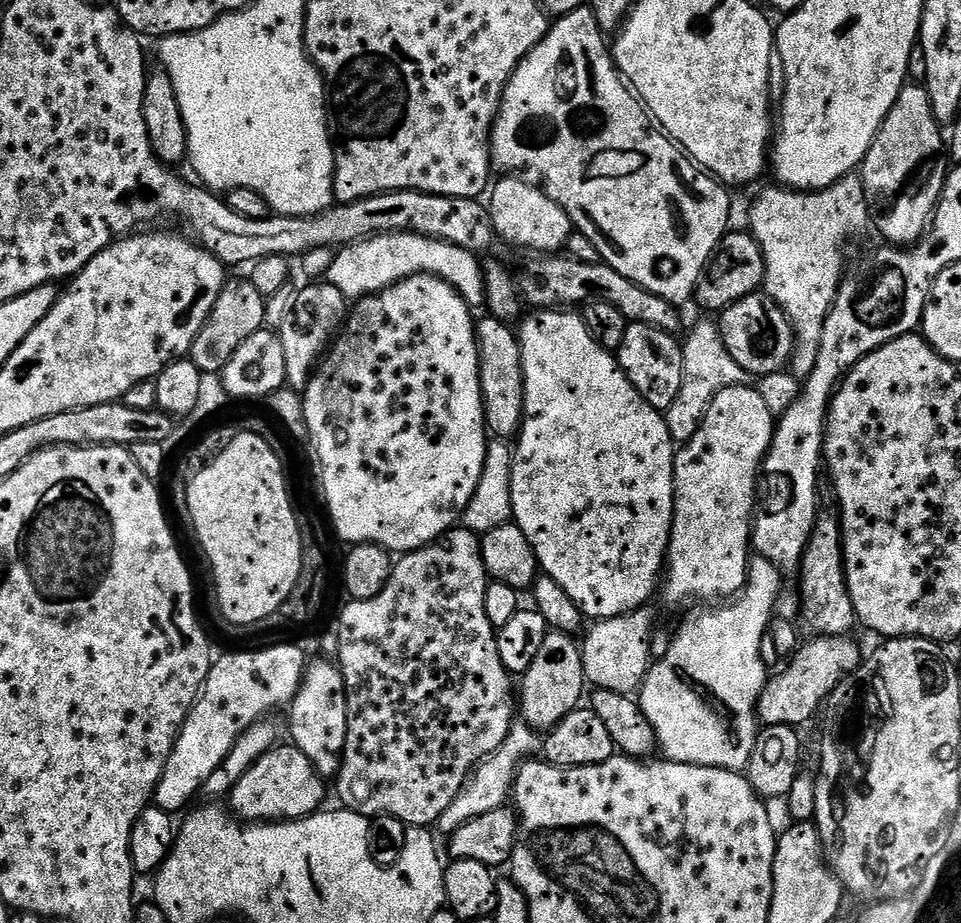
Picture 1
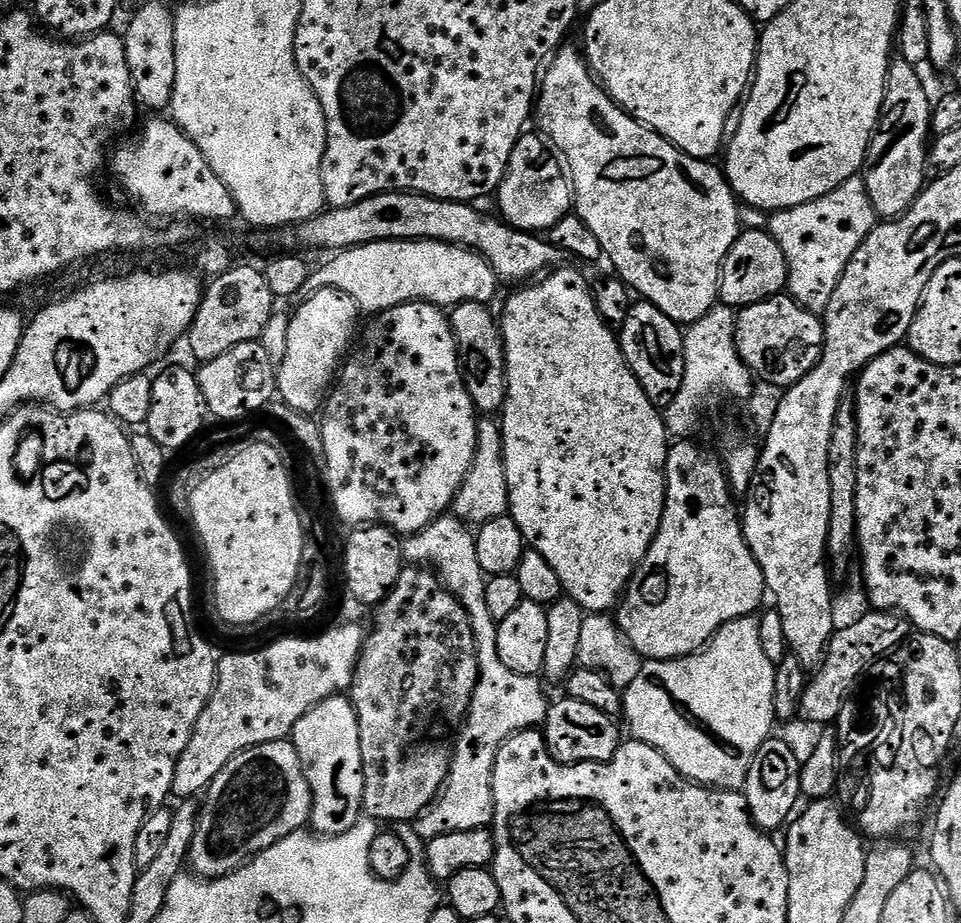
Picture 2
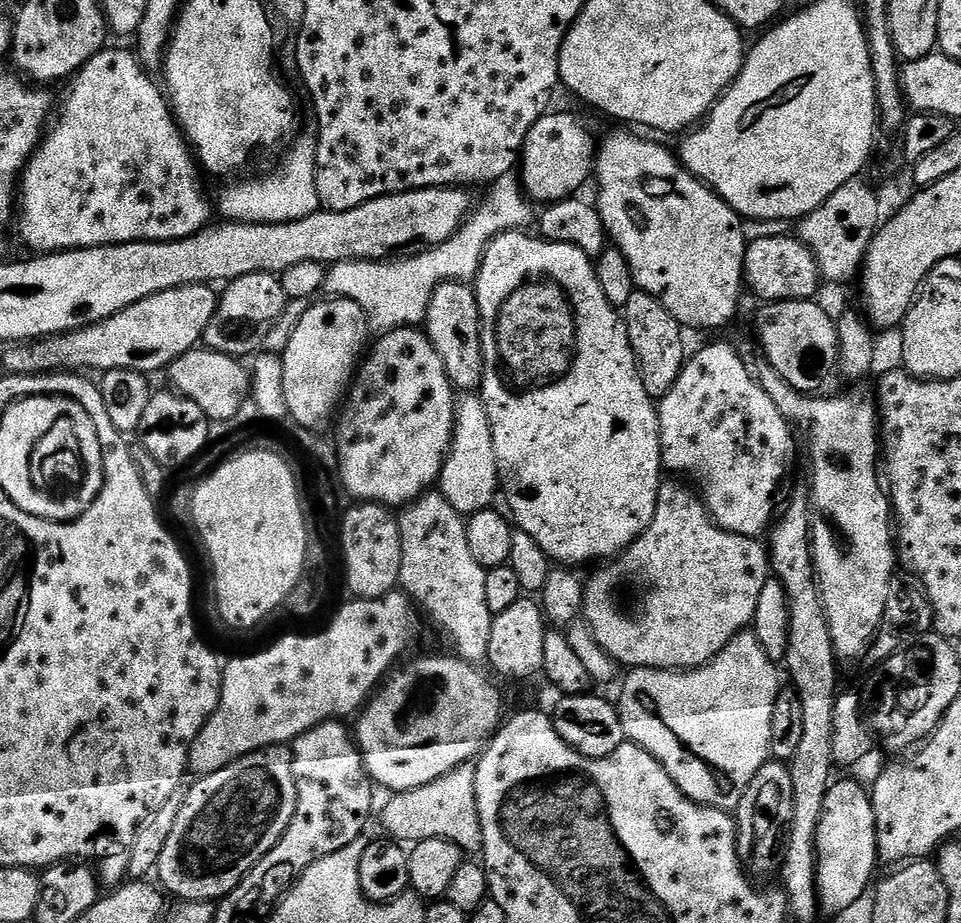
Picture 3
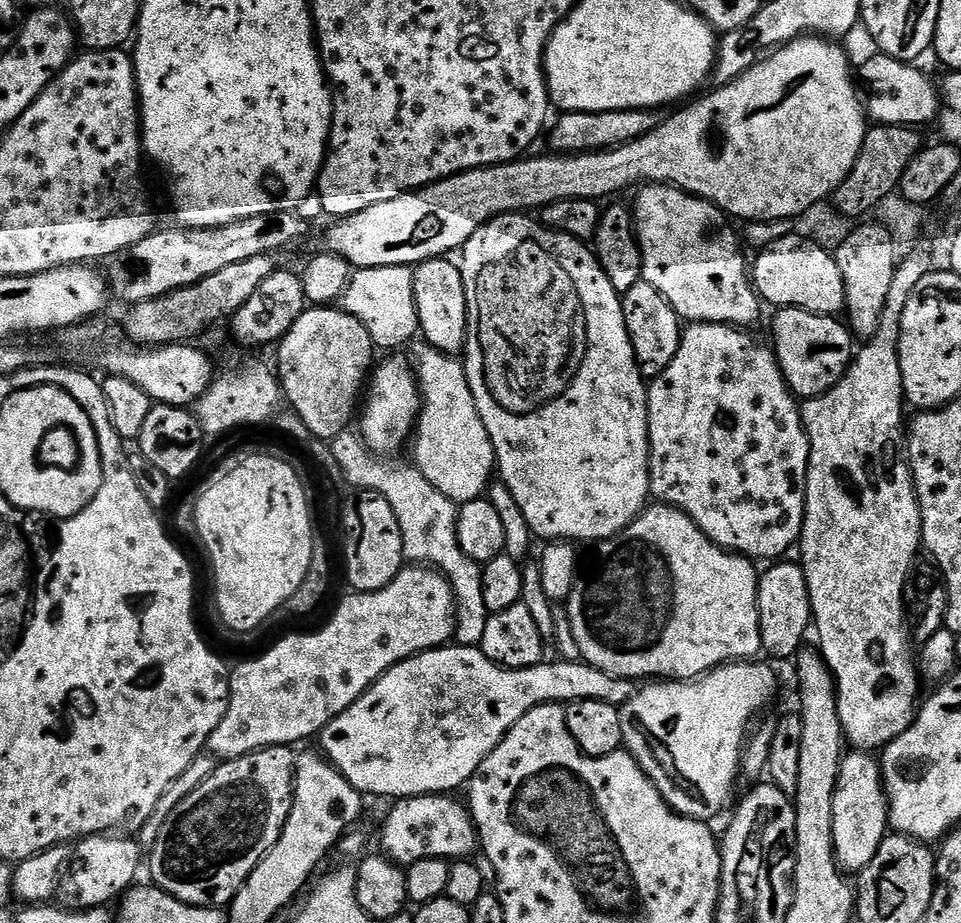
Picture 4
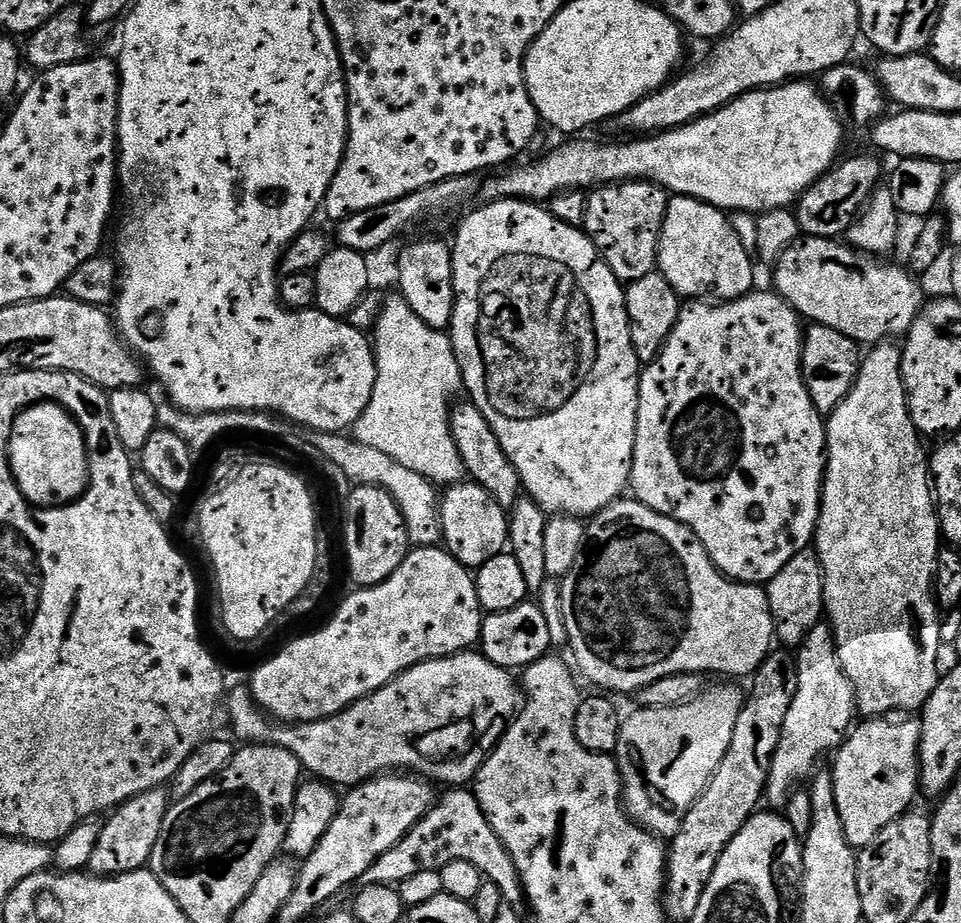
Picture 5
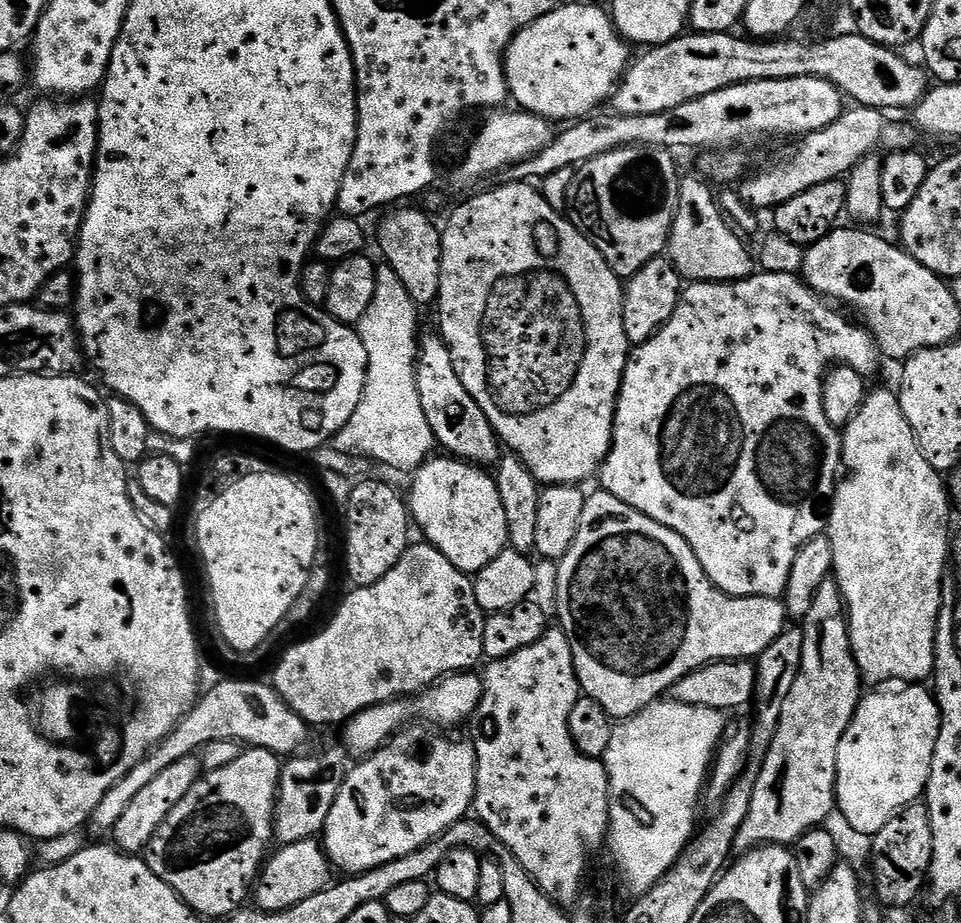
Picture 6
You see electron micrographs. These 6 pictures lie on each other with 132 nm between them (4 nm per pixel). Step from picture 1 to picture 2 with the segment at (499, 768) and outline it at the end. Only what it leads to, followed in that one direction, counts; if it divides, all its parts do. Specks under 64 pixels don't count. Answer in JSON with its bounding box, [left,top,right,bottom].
[402,514,550,842]

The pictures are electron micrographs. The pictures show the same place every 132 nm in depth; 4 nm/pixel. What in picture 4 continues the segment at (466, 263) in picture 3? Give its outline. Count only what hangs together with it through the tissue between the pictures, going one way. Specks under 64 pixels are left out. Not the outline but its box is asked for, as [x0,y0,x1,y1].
[338,266,420,350]

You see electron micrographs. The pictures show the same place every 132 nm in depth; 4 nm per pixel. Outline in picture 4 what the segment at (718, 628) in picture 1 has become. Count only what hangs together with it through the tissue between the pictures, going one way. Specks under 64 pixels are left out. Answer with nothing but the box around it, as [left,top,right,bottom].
[620,660,776,822]

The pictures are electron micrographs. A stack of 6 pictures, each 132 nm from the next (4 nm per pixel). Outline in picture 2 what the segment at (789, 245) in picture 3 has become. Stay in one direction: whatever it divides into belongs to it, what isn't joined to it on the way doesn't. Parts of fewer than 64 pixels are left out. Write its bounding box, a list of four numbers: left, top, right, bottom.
[719,230,788,310]

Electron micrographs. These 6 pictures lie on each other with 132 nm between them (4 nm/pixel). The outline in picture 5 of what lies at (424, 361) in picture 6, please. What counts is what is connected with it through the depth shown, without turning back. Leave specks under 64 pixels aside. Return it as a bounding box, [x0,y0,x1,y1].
[448,402,522,510]

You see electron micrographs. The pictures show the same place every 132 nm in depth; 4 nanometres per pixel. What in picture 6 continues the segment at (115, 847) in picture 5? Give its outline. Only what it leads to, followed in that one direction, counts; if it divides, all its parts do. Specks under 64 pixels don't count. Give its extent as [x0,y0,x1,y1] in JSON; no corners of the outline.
[110,754,202,854]

